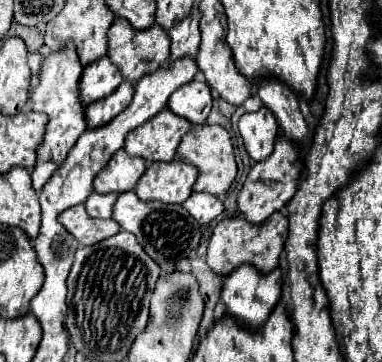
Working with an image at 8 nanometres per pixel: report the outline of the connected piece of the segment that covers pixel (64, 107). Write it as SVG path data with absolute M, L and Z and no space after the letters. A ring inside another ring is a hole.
M71 42L65 46L65 50L45 56L43 68L39 72L39 84L33 90L33 110L45 112L49 116L43 140L39 142L39 146L35 150L37 152L37 164L33 168L33 172L31 172L35 192L43 190L43 186L51 180L51 176L65 162L67 154L77 144L79 136L87 130L85 116L83 116L83 106L77 100L77 84L79 84L81 72L83 72L83 66L79 64L75 48L73 48Z

